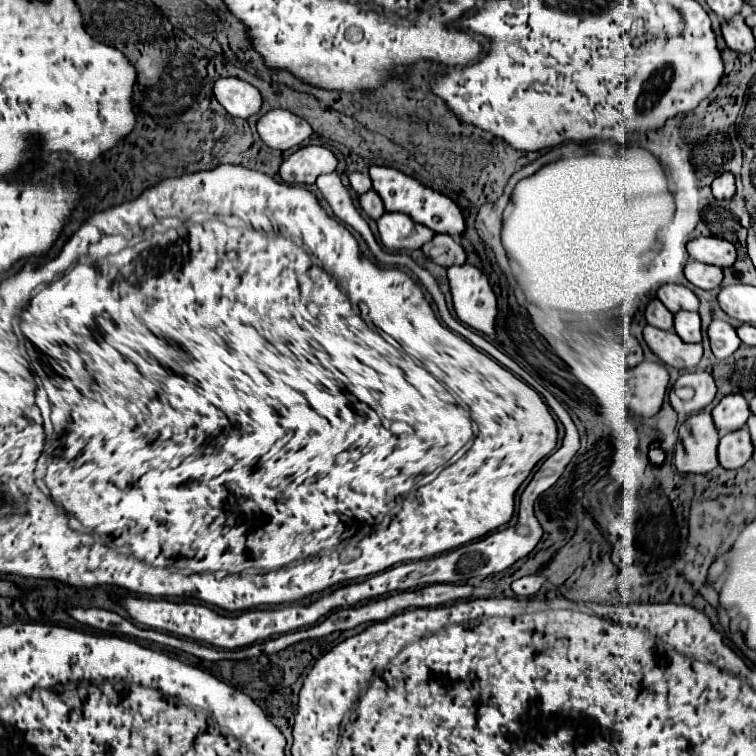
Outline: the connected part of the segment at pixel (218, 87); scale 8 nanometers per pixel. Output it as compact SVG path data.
M224 77L214 83L214 95L218 103L232 115L248 119L250 115L258 113L262 107L262 95L256 87L250 83L236 79L236 77Z

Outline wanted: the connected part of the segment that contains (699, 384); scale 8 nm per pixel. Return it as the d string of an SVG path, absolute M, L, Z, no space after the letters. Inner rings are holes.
M692 371L692 373L684 373L678 377L678 381L674 383L674 387L670 391L670 403L678 415L692 415L692 413L702 411L706 405L710 405L714 395L716 395L716 383L714 383L712 375L706 371ZM686 385L696 389L694 399L690 399L690 401L682 401L674 395L674 389L686 387Z

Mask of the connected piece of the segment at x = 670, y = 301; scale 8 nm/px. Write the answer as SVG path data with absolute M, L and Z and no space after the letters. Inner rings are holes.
M662 285L658 289L658 299L666 305L666 309L670 313L678 313L678 311L698 311L698 297L684 285Z

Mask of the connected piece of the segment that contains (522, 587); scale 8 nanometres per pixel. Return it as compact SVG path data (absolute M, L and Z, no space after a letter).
M526 575L526 577L516 579L510 587L512 587L512 591L514 591L516 595L520 595L520 597L530 597L530 595L534 595L534 593L542 587L544 581L546 581L546 577L542 577L542 575Z

